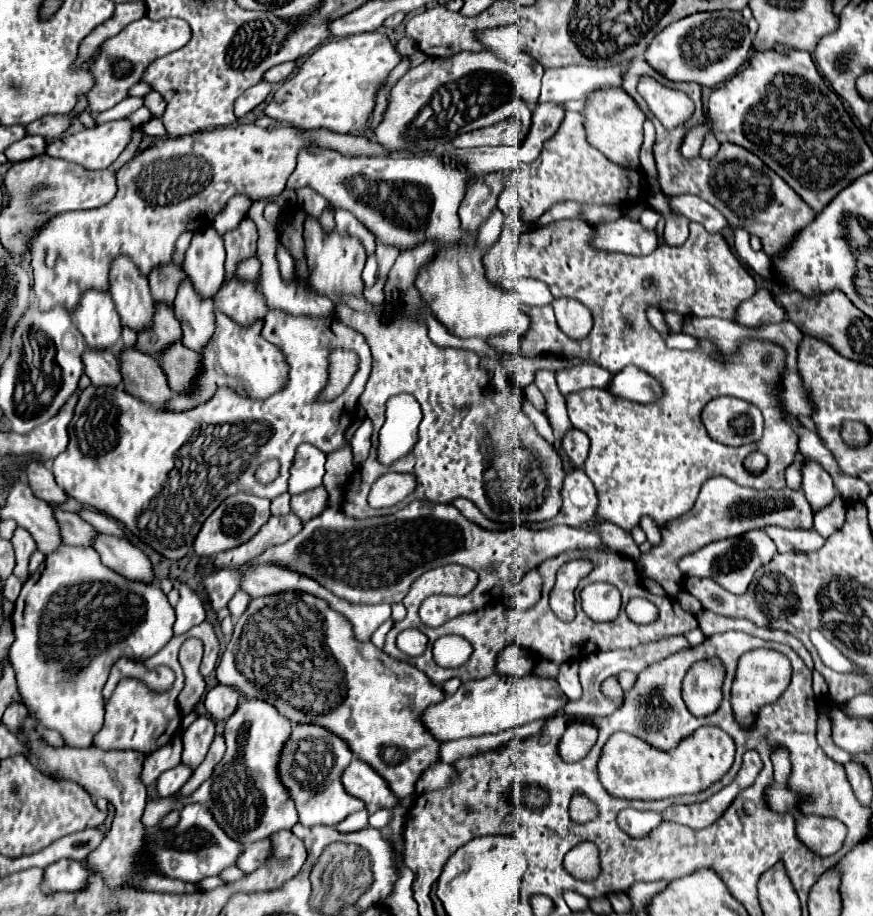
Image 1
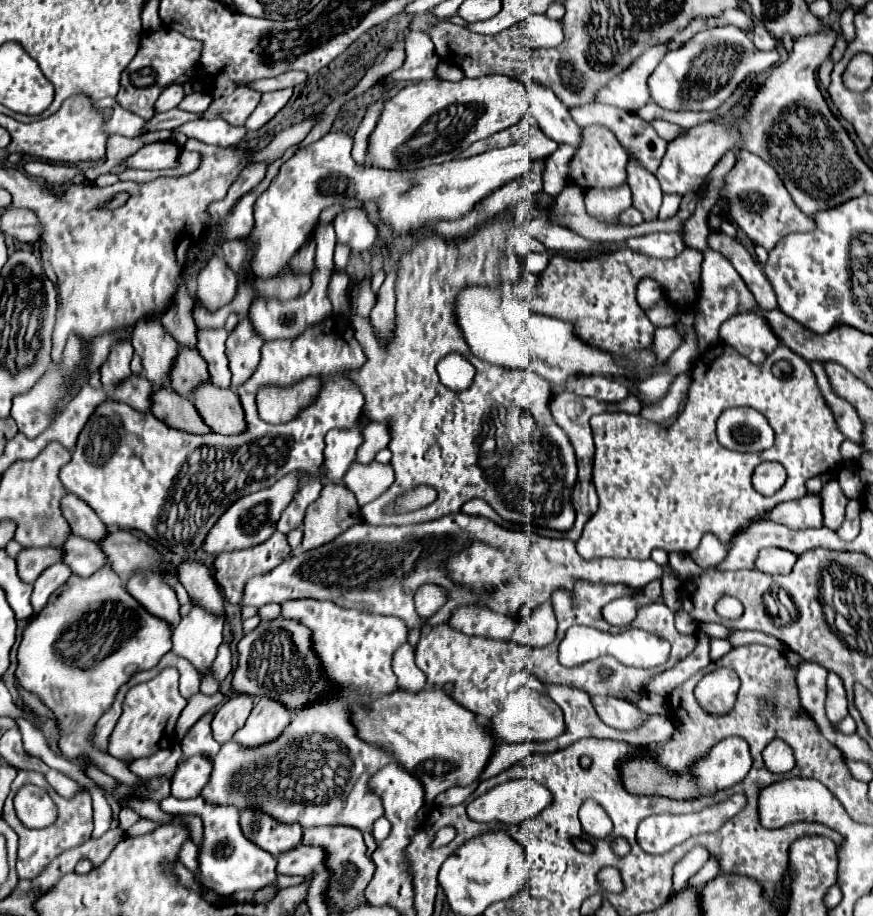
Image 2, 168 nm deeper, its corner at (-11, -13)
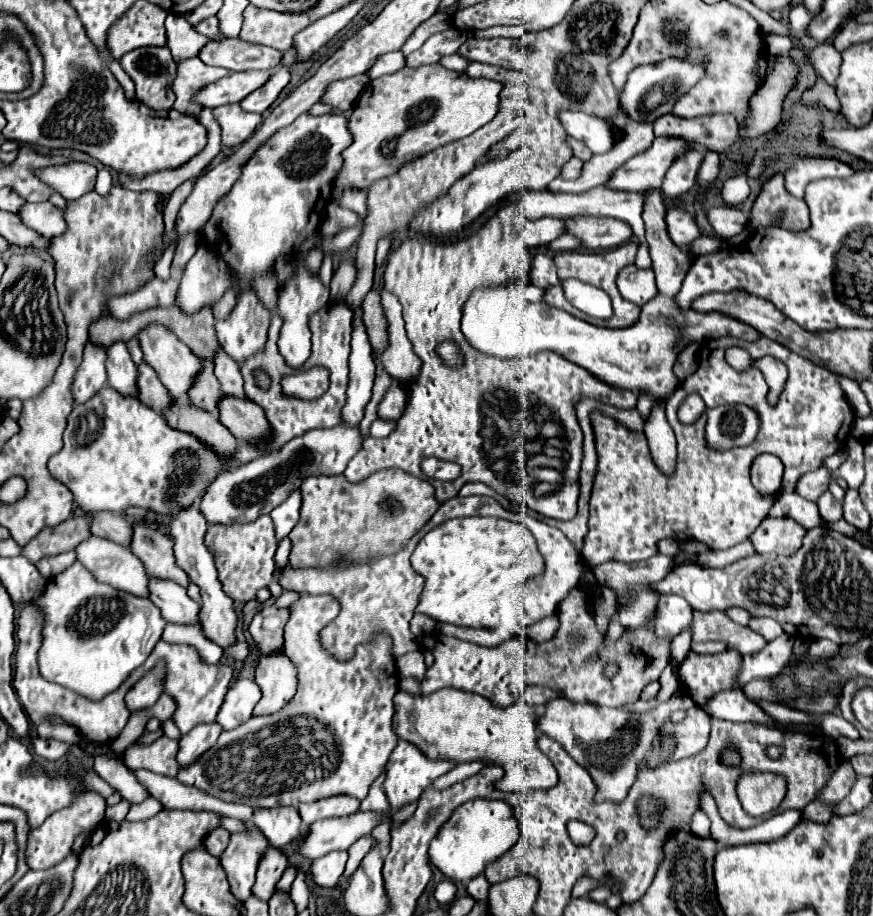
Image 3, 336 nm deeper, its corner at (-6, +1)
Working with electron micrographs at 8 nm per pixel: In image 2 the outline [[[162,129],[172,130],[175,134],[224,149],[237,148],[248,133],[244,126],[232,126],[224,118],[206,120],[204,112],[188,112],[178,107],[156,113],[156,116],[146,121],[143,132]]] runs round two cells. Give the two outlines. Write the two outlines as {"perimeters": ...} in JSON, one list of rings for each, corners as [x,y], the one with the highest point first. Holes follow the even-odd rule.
{"perimeters":[[[[178,107],[170,108],[164,112],[156,113],[156,116],[151,120],[146,121],[144,127],[144,133],[148,131],[157,131],[162,129],[168,129],[176,131],[182,124],[186,122],[202,120],[204,119],[204,112],[188,112],[187,110],[180,109]]],[[[224,118],[186,122],[175,131],[175,134],[195,138],[205,144],[220,146],[224,149],[237,148],[247,133],[248,130],[244,126],[232,126]]]]}

